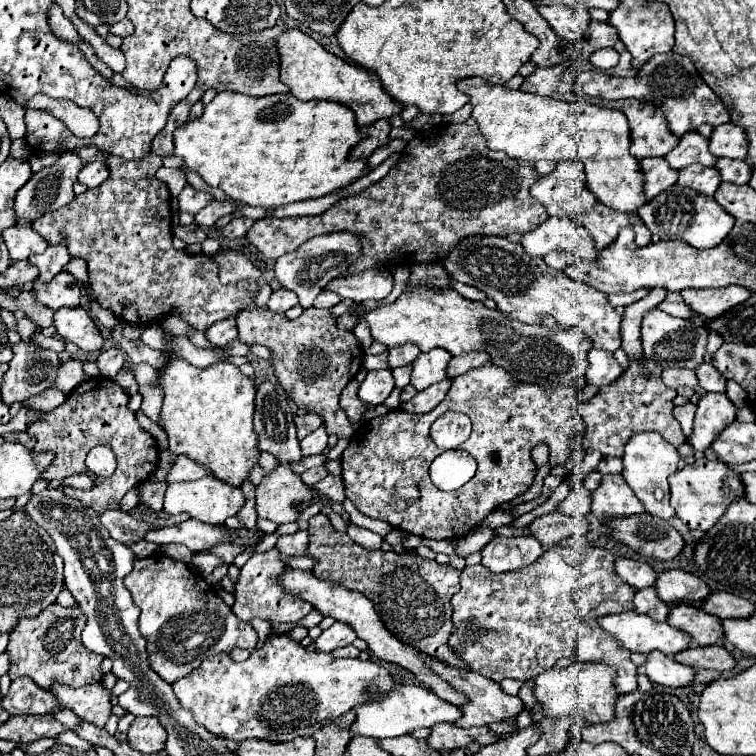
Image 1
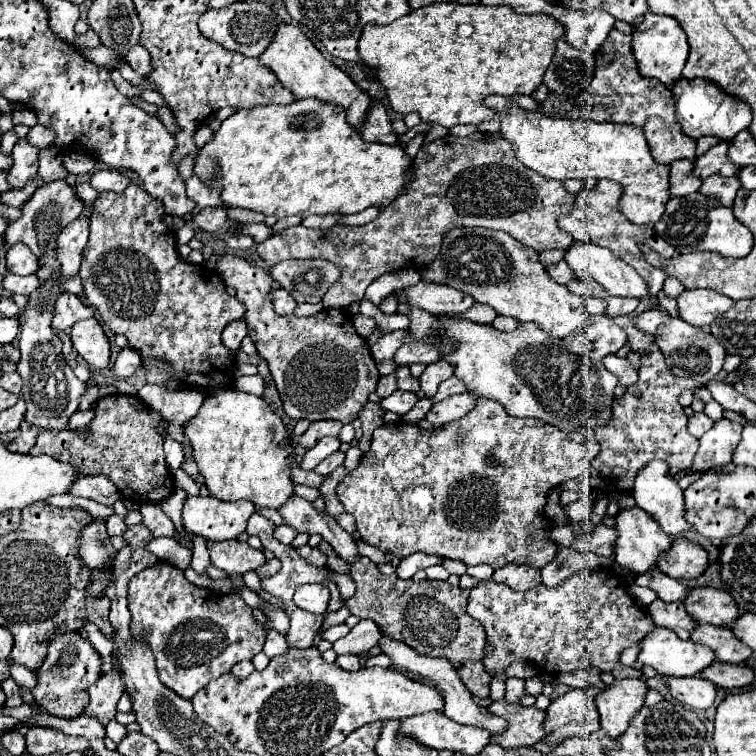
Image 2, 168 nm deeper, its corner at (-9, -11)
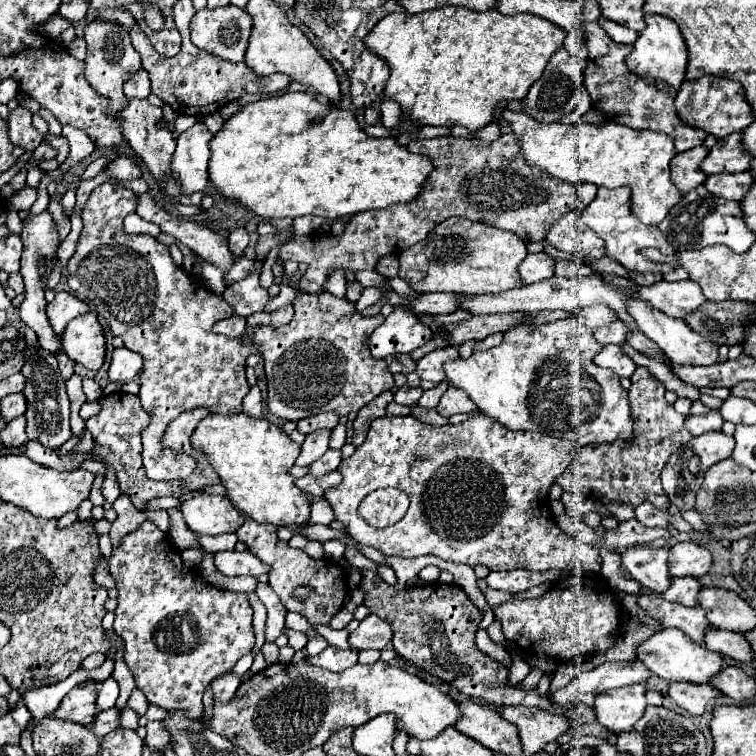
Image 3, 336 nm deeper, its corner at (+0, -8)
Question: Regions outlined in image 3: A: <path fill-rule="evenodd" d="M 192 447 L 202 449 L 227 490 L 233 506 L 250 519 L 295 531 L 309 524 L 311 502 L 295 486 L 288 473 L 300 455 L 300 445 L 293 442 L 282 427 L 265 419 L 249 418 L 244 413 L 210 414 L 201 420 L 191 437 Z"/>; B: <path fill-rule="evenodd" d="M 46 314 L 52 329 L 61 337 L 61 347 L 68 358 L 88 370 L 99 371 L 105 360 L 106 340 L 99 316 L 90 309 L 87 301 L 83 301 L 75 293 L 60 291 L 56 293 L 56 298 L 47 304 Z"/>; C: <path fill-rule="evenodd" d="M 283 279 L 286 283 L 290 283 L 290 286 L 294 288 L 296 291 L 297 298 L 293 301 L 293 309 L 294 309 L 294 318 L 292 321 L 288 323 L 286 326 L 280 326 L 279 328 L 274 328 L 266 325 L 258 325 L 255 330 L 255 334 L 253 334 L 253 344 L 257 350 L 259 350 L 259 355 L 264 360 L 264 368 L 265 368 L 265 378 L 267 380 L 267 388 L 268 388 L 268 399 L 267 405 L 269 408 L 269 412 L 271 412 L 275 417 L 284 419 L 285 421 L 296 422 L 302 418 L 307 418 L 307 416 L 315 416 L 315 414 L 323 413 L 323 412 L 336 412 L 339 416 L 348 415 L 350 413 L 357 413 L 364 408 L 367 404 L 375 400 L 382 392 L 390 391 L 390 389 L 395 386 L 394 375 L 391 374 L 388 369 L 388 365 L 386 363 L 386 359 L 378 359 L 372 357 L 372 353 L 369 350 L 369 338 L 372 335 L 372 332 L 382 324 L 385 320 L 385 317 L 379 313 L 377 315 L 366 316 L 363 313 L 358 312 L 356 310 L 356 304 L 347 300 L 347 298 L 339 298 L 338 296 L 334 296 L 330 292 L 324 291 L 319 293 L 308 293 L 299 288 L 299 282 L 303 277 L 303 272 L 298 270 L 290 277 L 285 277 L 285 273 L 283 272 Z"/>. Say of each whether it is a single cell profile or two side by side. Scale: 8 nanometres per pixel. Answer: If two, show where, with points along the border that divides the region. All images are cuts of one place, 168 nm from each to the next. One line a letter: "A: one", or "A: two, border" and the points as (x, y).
A: one
B: two, border (91, 309), (74, 317), (60, 336)
C: one

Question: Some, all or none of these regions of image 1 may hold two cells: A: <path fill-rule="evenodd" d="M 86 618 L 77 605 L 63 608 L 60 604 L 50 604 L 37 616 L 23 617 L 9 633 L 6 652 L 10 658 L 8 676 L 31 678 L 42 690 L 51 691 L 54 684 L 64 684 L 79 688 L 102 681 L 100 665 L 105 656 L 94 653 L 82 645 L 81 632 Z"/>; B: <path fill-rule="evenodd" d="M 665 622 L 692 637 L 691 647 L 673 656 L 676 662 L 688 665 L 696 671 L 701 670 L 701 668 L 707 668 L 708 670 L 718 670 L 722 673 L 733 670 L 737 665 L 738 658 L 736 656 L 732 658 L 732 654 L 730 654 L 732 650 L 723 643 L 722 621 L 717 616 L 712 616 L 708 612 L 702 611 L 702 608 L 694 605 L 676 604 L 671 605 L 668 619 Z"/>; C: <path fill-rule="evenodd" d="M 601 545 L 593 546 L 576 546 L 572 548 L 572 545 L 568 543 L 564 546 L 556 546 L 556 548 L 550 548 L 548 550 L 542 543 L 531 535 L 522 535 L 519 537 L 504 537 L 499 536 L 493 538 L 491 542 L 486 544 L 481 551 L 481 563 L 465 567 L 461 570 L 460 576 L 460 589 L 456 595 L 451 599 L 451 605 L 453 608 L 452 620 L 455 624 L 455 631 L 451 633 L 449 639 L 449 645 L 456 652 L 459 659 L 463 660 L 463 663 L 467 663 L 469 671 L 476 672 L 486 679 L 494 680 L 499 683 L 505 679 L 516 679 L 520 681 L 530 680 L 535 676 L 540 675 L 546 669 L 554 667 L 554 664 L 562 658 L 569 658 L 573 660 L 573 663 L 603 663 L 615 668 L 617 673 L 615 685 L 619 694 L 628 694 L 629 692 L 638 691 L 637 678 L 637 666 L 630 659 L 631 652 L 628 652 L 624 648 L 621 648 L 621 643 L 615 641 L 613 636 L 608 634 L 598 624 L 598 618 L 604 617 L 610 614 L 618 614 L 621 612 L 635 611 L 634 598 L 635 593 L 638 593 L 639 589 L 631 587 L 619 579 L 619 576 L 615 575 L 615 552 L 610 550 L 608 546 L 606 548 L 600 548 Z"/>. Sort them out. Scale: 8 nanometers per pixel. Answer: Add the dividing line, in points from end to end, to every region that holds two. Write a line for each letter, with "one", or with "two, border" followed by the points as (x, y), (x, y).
A: one
B: two, border (723, 644), (707, 645), (691, 647)
C: two, border (546, 548), (532, 563), (511, 571), (492, 571), (481, 562)

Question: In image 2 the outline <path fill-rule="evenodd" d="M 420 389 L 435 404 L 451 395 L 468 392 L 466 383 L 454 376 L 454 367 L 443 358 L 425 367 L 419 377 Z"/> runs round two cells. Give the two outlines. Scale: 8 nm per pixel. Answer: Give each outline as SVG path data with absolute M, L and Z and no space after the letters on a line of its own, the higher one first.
M442 358L425 367L419 377L420 389L427 395L426 397L432 398L437 393L439 384L452 376L454 376L453 364Z
M452 376L439 384L437 393L435 393L435 395L432 397L432 402L435 404L442 399L451 397L451 395L457 395L458 393L466 392L468 392L466 383L460 381L458 377Z

